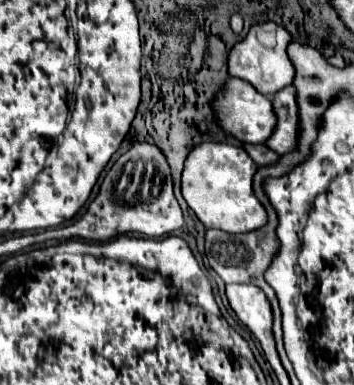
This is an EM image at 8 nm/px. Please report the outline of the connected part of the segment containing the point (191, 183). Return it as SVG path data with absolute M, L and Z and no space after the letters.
M203 142L185 160L181 190L183 198L205 228L217 228L229 234L251 232L267 224L267 212L253 192L257 164L243 148L219 142Z

